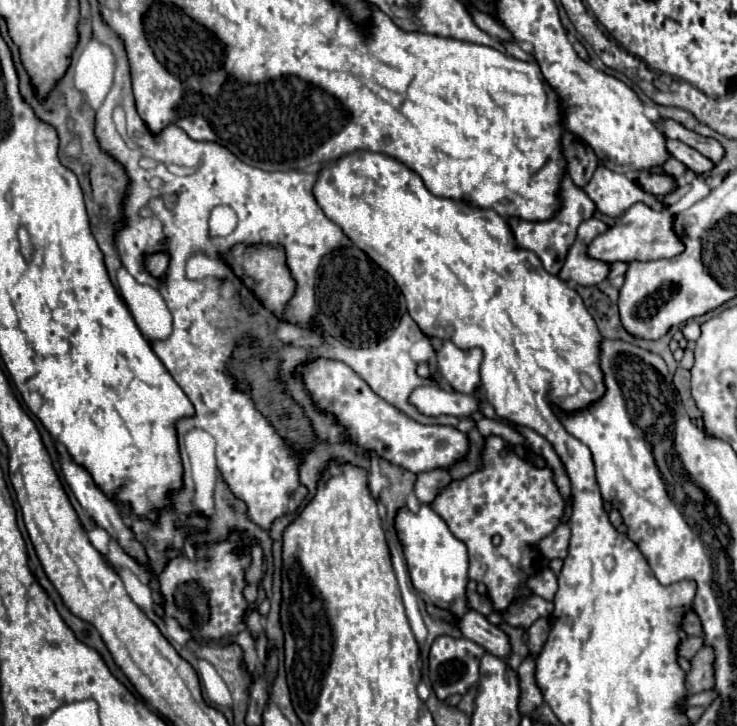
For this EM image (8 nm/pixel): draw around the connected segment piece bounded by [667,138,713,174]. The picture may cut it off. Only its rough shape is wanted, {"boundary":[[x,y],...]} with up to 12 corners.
{"boundary":[[667,138],[667,152],[695,174],[711,170],[711,160],[679,140]]}

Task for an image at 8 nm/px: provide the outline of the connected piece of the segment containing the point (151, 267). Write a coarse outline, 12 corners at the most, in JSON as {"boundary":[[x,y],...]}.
{"boundary":[[167,250],[145,256],[145,270],[153,278],[165,278]]}

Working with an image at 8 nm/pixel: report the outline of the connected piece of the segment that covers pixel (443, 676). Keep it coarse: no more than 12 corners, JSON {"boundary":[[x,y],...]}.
{"boundary":[[439,636],[429,680],[439,700],[479,680],[485,650],[467,638]]}

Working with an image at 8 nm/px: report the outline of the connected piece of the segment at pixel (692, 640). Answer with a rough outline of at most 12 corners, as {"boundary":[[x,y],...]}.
{"boundary":[[687,636],[679,642],[677,654],[691,660],[701,646],[701,636]]}

